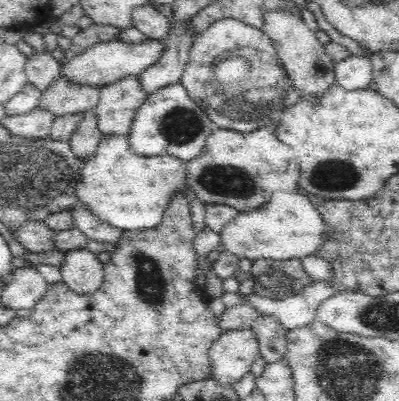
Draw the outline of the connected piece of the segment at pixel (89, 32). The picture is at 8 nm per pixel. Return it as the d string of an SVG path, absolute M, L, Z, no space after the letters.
M94 24L84 30L80 30L71 40L72 43L67 50L64 50L64 57L59 61L59 64L68 65L71 57L78 55L82 51L86 51L88 47L94 47L96 43L104 41L109 42L117 39L117 35L124 30L108 25Z

